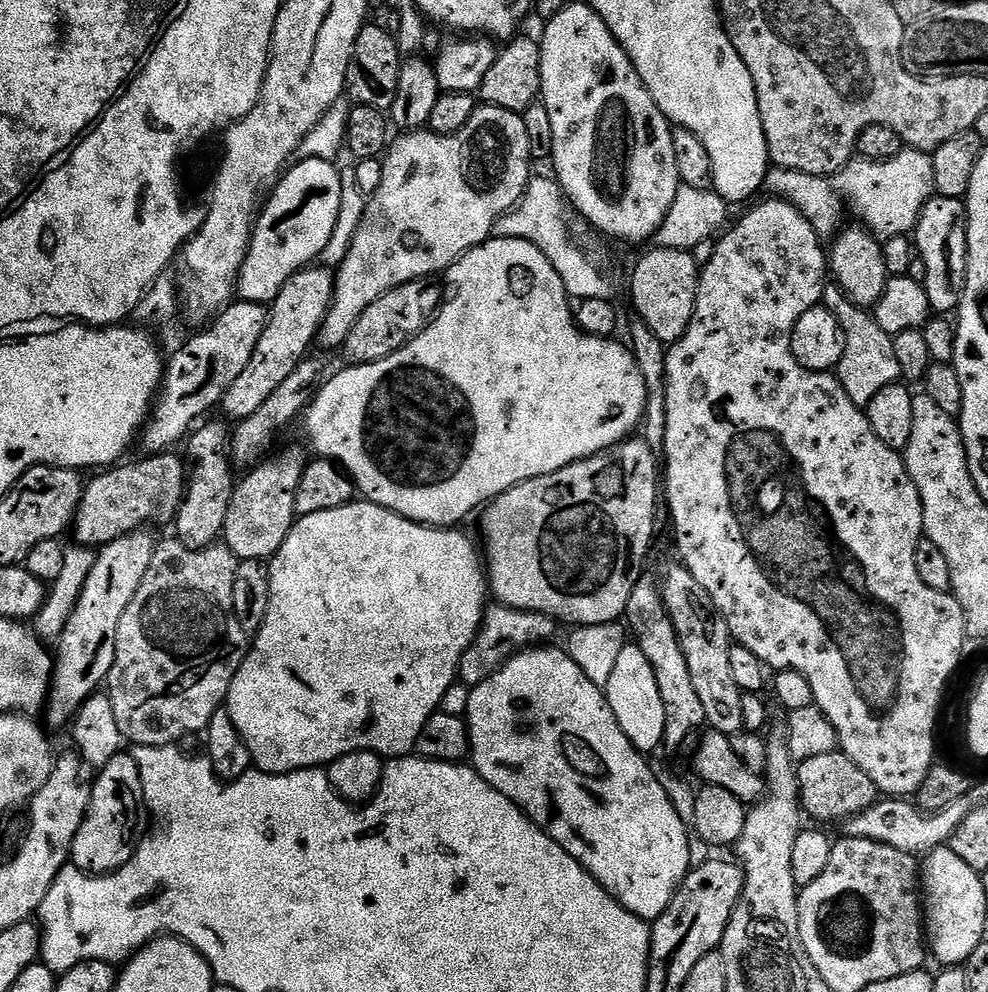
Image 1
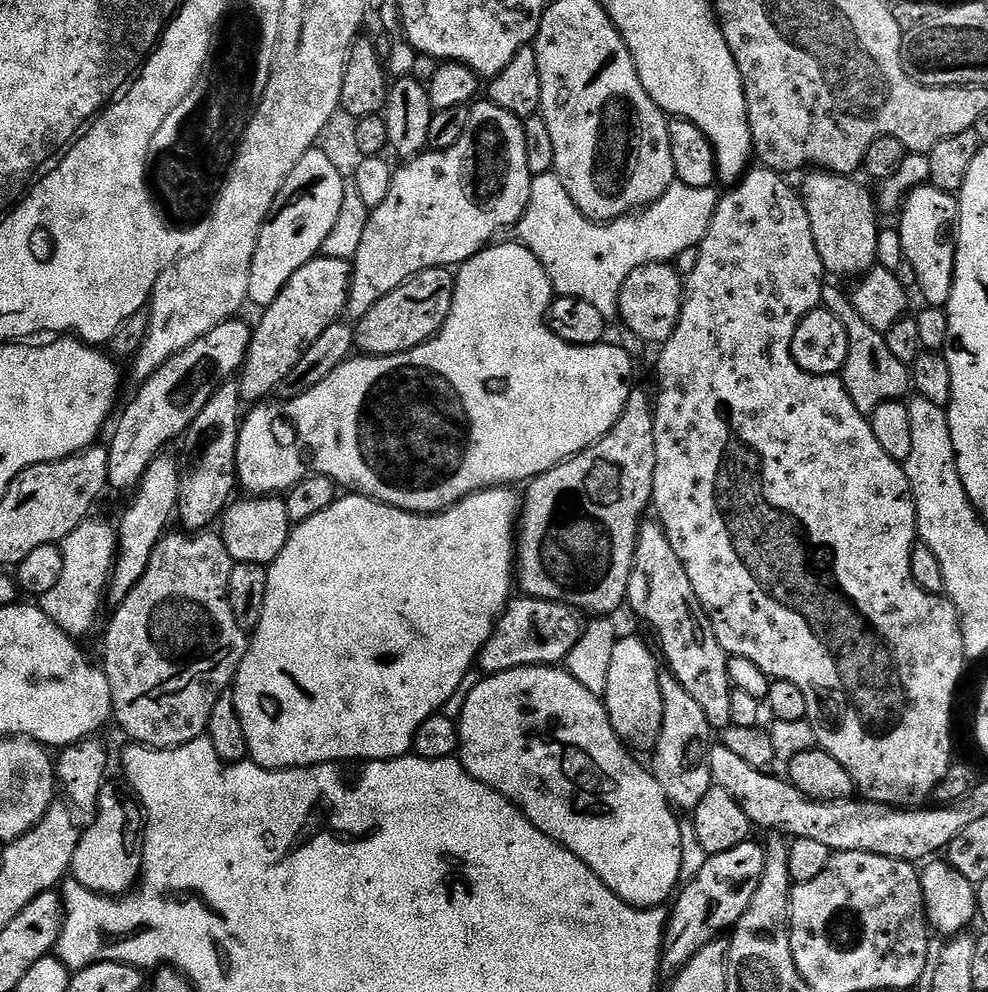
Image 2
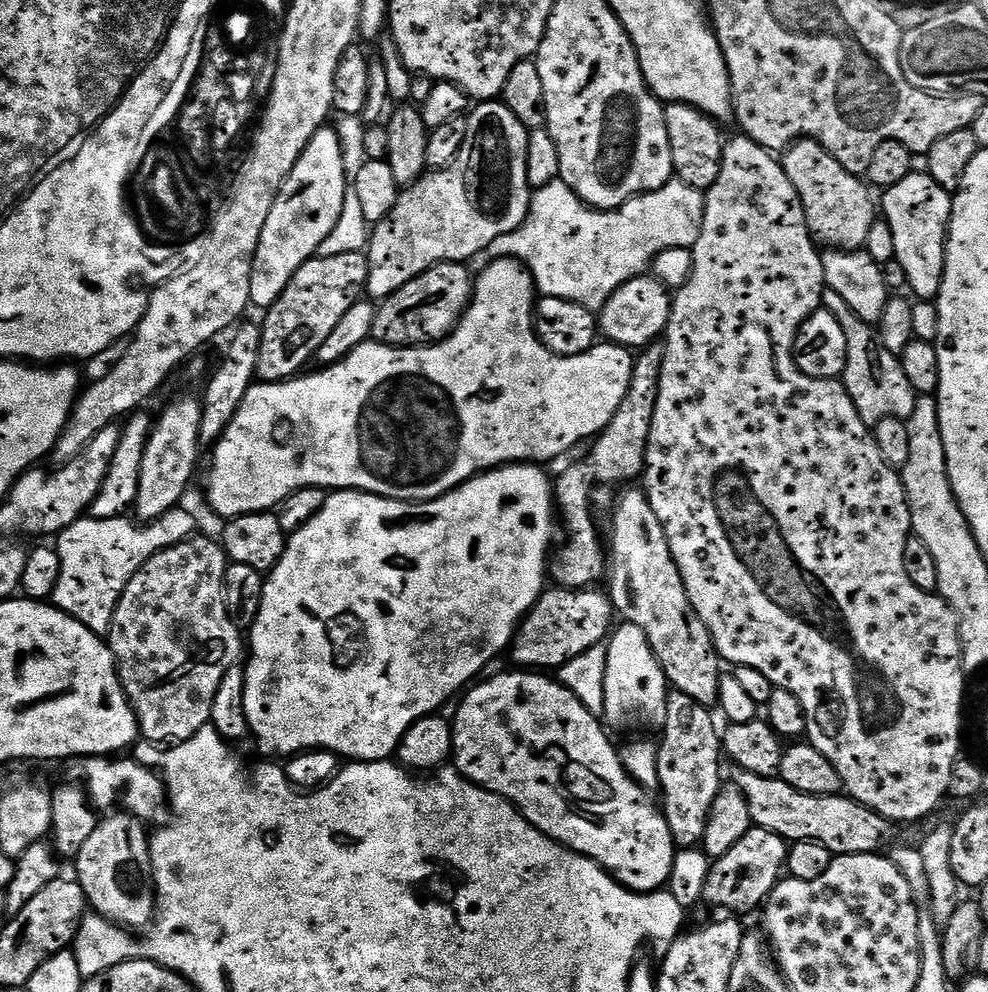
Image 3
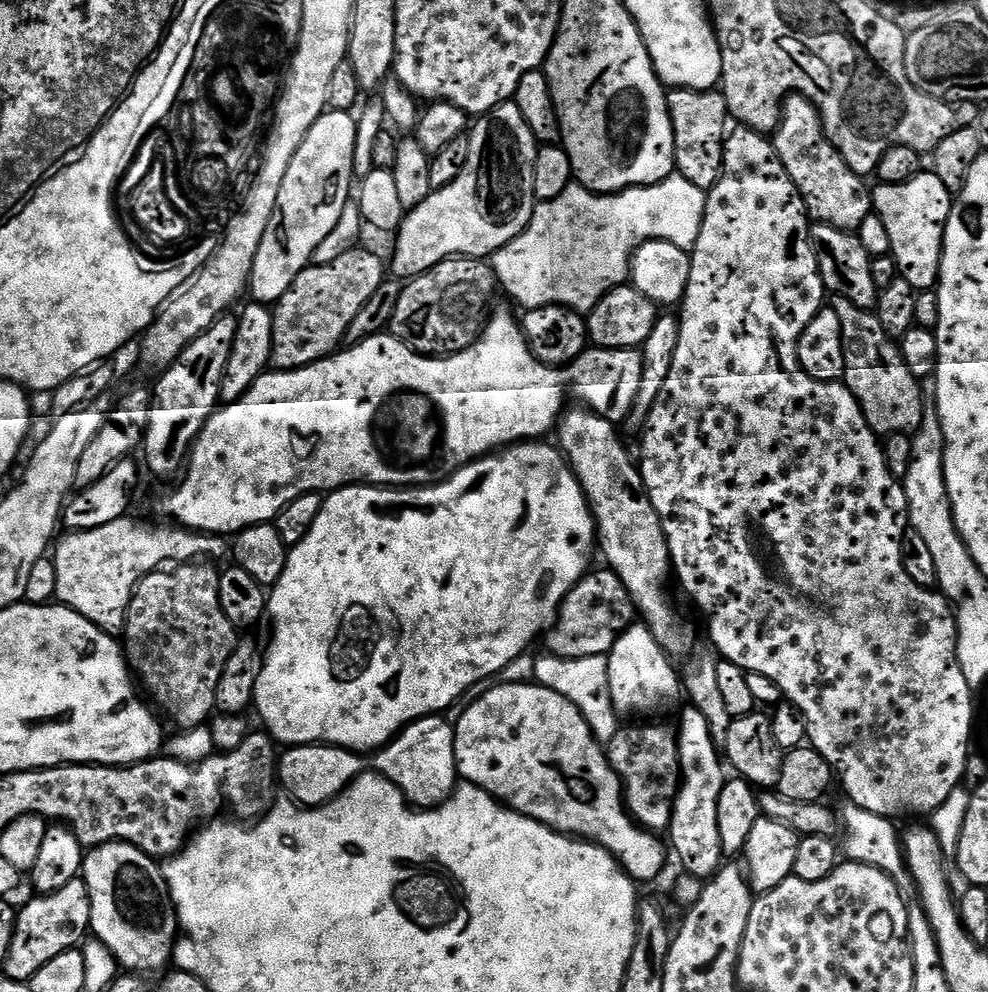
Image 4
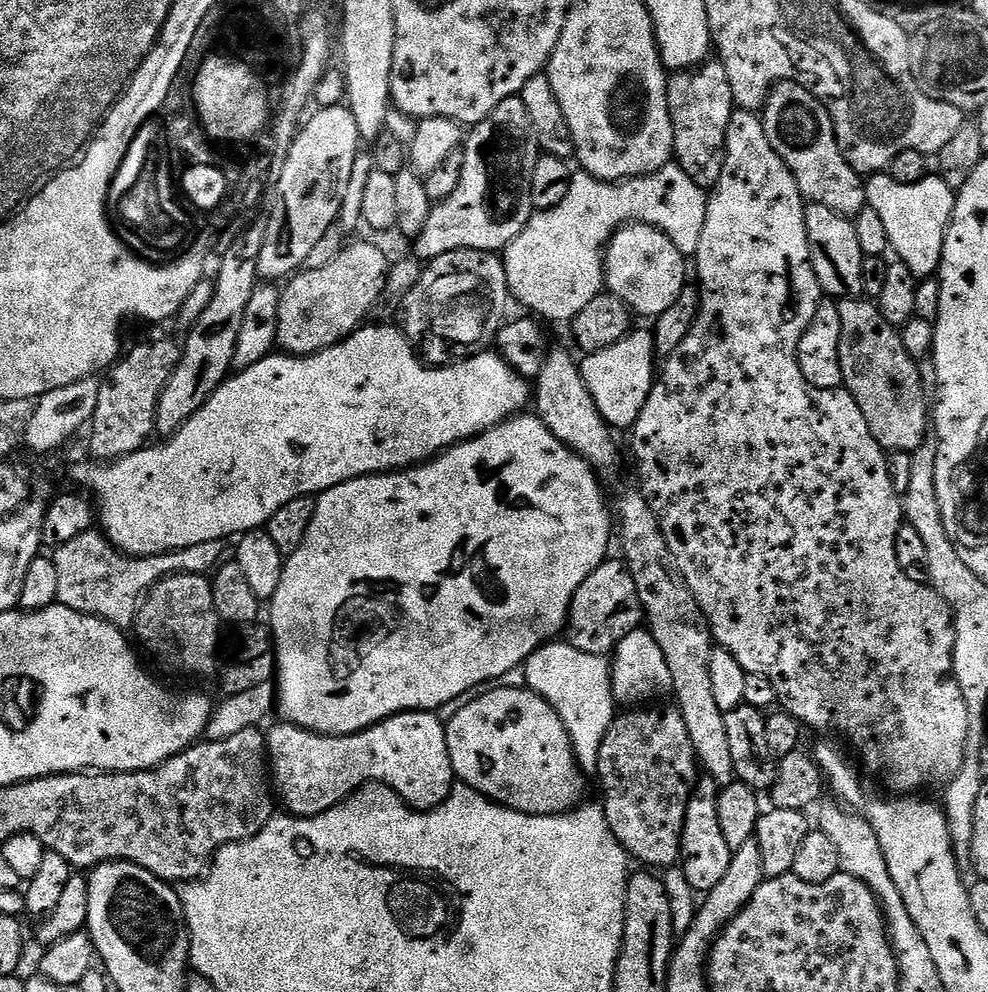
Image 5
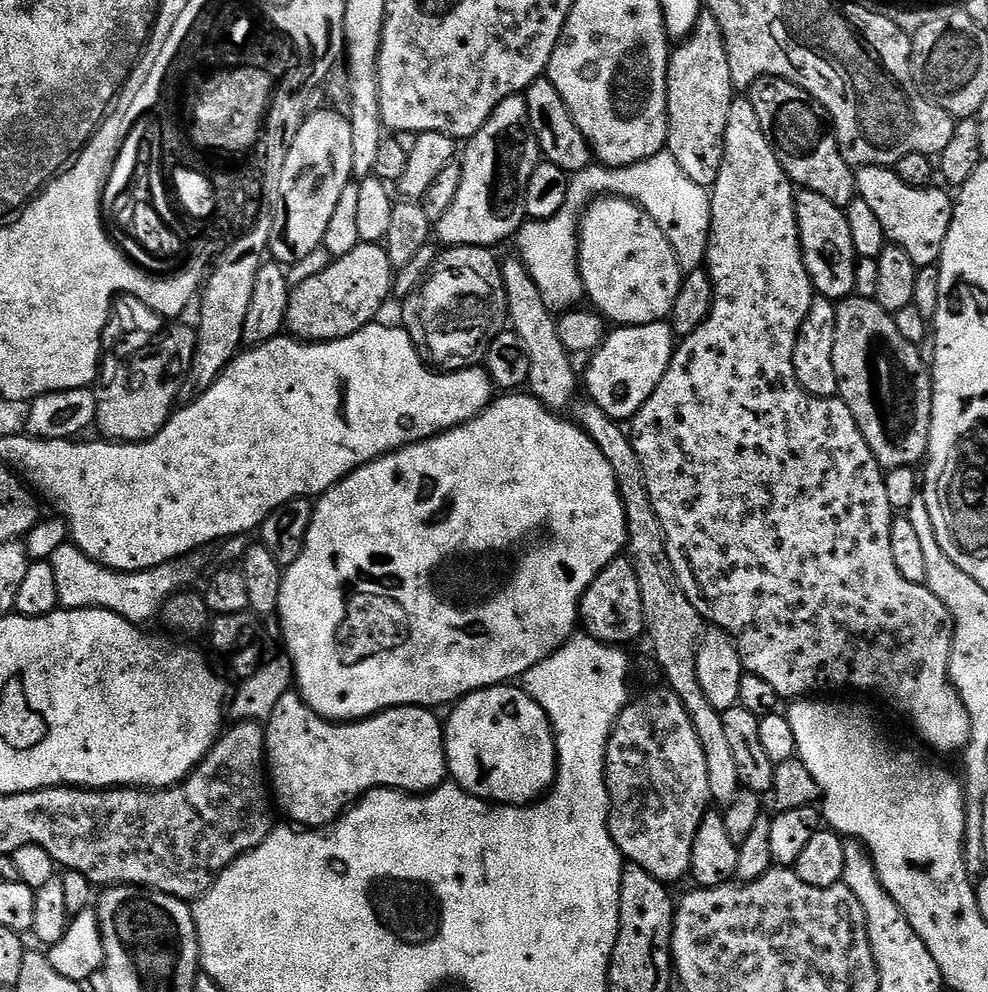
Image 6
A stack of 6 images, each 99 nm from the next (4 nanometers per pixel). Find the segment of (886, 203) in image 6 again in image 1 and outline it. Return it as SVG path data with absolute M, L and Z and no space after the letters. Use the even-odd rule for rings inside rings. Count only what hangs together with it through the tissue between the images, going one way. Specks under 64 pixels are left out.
M933 195L920 211L914 229L914 248L926 264L926 280L923 286L930 298L933 313L955 313L960 307L960 296L964 292L968 265L968 221L965 201Z

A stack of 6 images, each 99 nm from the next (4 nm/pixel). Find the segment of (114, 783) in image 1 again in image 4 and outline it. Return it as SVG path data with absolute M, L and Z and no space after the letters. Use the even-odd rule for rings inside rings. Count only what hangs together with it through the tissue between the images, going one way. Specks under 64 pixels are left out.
M115 840L113 844L87 849L82 878L90 894L91 935L112 951L112 957L116 959L117 965L132 974L156 972L164 967L167 969L174 960L178 925L176 909L172 907L172 897L168 894L168 883L164 880L163 867L153 857L138 850L138 846L126 844L123 840Z

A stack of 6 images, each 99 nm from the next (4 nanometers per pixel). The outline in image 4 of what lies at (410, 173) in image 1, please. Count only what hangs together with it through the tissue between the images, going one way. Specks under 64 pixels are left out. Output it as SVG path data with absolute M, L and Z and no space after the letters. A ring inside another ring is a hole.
M515 102L500 104L490 112L484 113L471 125L470 158L462 174L450 182L450 186L435 189L416 208L407 209L404 221L395 231L396 249L390 261L390 272L396 278L411 278L429 272L444 260L457 256L469 258L488 258L515 236L530 222L538 203L534 190L534 162L538 141L536 135L526 126L522 110Z

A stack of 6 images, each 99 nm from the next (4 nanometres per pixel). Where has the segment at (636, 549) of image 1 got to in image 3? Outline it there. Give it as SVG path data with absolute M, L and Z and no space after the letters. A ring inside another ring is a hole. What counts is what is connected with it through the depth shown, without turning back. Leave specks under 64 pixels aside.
M653 342L639 349L632 362L630 390L622 398L622 406L614 418L595 437L588 457L581 464L572 464L554 484L554 503L558 509L562 528L568 531L568 541L555 549L550 560L550 576L562 588L590 588L599 585L606 576L606 548L600 545L596 533L596 520L592 517L592 491L595 488L612 488L615 484L627 485L641 475L650 438L650 426L654 422L654 406L658 402L658 382L662 378L664 361L663 343Z

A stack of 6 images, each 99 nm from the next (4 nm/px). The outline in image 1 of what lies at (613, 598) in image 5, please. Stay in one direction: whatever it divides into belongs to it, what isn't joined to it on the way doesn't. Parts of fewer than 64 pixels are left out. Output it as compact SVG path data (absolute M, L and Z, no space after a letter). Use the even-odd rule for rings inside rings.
M499 602L489 603L484 609L484 620L480 623L474 642L468 647L466 654L462 654L458 673L459 683L464 683L465 689L468 690L476 688L482 682L486 682L486 678L495 674L517 652L555 641L552 639L556 636L556 628L558 629L557 621L546 614L514 610Z

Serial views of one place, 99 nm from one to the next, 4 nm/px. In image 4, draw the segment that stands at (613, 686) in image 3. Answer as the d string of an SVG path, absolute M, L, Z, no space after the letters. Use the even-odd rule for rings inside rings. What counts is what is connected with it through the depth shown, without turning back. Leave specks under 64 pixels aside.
M643 622L633 623L614 642L611 652L608 653L608 685L610 686L610 698L614 710L621 717L628 718L656 718L659 712L668 712L676 703L682 700L682 680L678 675L678 668L675 668L673 661L667 652L662 650L654 638L654 634Z

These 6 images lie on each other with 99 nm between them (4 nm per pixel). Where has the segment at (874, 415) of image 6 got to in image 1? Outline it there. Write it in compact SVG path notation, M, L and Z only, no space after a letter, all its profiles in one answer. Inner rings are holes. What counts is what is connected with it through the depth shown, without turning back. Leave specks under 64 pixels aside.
M828 286L824 290L823 307L830 309L834 318L838 318L838 326L842 326L844 349L840 365L834 375L840 381L842 390L850 398L850 402L867 406L870 398L878 394L878 390L886 390L886 386L897 383L901 379L898 357L894 354L894 339L878 326L875 315L871 311L859 308L838 286Z

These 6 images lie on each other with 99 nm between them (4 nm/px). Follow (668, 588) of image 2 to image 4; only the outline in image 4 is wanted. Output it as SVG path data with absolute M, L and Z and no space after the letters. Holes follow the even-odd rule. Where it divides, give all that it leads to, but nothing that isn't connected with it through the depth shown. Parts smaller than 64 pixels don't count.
M569 407L561 415L554 436L560 439L558 447L564 453L572 471L580 479L584 496L592 510L592 518L596 521L598 548L599 551L604 551L604 560L608 563L605 565L619 578L622 586L626 586L639 619L647 624L662 650L672 658L687 657L697 647L696 632L692 629L691 622L684 620L683 614L672 605L672 596L668 593L668 576L670 580L670 573L673 571L672 555L668 553L662 522L650 502L650 494L644 485L637 461L633 453L631 456L627 446L620 441L620 436L616 433L617 425L613 421L599 416L587 407L575 407Z

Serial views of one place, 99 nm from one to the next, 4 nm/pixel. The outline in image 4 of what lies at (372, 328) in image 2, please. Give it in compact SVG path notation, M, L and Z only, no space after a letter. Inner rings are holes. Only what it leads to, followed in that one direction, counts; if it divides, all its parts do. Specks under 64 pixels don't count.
M467 256L444 260L429 272L413 276L404 284L402 298L398 298L398 307L390 325L391 335L421 356L453 356L455 352L472 347L480 337L496 292L498 281L491 263Z

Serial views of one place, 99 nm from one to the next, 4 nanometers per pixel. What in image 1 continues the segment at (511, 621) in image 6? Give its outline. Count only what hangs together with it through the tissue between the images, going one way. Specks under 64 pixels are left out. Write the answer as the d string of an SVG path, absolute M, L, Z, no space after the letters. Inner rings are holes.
M353 502L341 508L322 510L318 514L301 516L293 524L286 542L270 561L270 606L264 625L255 633L248 655L228 691L226 707L238 734L246 742L253 765L261 772L286 774L303 768L324 768L352 751L376 752L383 758L407 756L415 749L426 722L441 707L444 695L458 680L462 654L474 642L484 620L484 609L490 600L486 565L472 540L460 530L429 528L416 524L397 512L377 504Z

